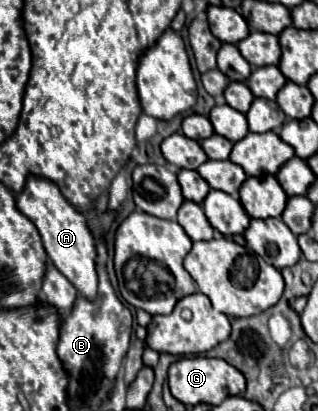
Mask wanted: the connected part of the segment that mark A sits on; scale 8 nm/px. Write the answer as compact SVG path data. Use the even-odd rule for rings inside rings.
M31 176L21 194L17 194L17 208L37 226L47 256L53 266L87 298L95 300L97 296L97 250L95 238L89 230L87 218L79 214L59 192L59 188L43 178Z

